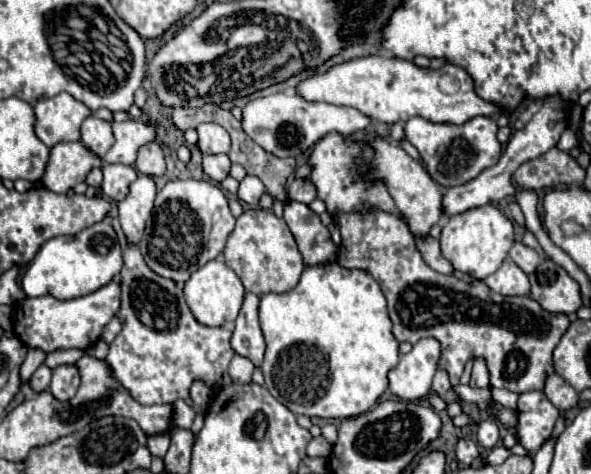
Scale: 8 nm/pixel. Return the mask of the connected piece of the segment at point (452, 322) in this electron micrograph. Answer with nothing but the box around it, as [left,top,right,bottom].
[335,209,569,393]

